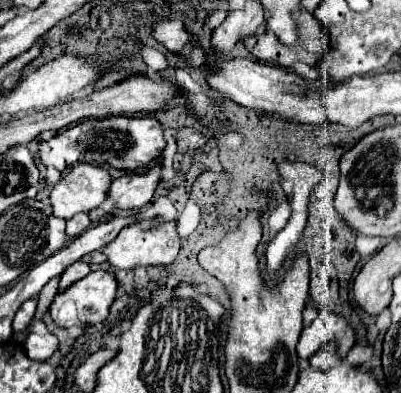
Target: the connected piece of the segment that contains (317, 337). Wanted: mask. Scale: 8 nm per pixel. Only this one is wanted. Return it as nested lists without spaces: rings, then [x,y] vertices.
[[[322,309],[320,315],[308,327],[302,329],[300,341],[296,345],[298,357],[310,359],[326,341],[336,341],[340,345],[338,347],[340,357],[346,357],[348,351],[356,343],[356,331],[338,313],[332,313],[328,309]]]

